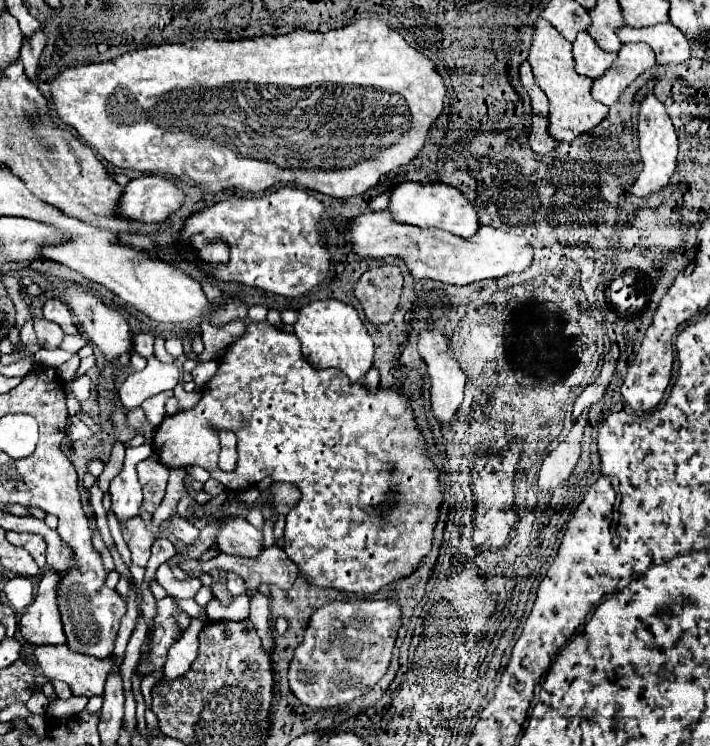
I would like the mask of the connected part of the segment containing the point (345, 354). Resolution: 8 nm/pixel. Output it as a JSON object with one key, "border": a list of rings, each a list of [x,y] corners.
{"border":[[[317,300],[305,304],[295,322],[295,336],[301,342],[303,358],[317,370],[339,368],[351,382],[359,382],[373,366],[373,340],[367,334],[357,310],[339,300]]]}

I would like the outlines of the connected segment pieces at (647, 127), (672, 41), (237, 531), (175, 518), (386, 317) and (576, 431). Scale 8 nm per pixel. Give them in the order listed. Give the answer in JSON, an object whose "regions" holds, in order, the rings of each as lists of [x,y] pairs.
{"regions":[[[[647,94],[639,104],[637,136],[639,136],[639,152],[641,152],[643,170],[631,186],[631,194],[649,196],[653,192],[659,192],[663,186],[667,186],[667,182],[677,166],[677,134],[673,130],[673,122],[671,122],[669,114],[665,112],[665,106],[653,94]]],[[[671,22],[649,28],[629,28],[623,24],[617,28],[617,36],[623,42],[647,42],[655,52],[657,64],[679,64],[691,56],[691,44],[687,36]]],[[[211,512],[205,514],[207,524],[219,524],[219,534],[217,534],[217,546],[225,554],[235,554],[235,556],[249,556],[255,558],[261,550],[261,532],[251,526],[243,516],[233,516],[227,512]]],[[[173,512],[171,516],[169,516],[169,526],[167,526],[167,530],[177,538],[177,540],[181,540],[183,544],[193,544],[195,540],[197,540],[197,536],[199,536],[199,530],[193,526],[193,524],[189,524],[179,512]]],[[[383,264],[379,268],[373,268],[361,276],[361,280],[355,284],[355,298],[361,302],[363,312],[371,324],[387,324],[397,310],[399,294],[403,288],[403,276],[397,266]]],[[[579,418],[573,426],[573,430],[565,436],[563,442],[559,442],[543,460],[541,472],[539,472],[539,480],[537,480],[537,488],[539,490],[555,490],[565,478],[569,478],[569,474],[573,472],[577,460],[579,460],[579,452],[581,452],[581,430],[585,426],[585,420]]]]}

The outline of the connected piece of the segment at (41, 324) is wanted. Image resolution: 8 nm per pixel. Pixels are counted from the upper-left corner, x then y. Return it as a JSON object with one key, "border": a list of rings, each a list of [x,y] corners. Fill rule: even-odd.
{"border":[[[35,318],[33,328],[35,328],[35,334],[37,334],[37,340],[45,348],[57,348],[59,342],[63,340],[63,336],[65,336],[57,324],[53,324],[53,322],[45,320],[45,318]]]}

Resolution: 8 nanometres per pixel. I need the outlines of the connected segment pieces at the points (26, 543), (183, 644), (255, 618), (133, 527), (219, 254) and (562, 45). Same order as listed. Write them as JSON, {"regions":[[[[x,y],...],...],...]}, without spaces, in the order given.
{"regions":[[[[7,532],[7,540],[13,544],[13,546],[21,546],[25,548],[33,560],[43,568],[47,562],[45,562],[45,550],[47,550],[47,544],[45,540],[39,536],[39,534],[29,534],[29,532]]],[[[191,618],[191,626],[187,632],[183,632],[181,640],[169,648],[169,656],[163,668],[163,678],[179,678],[189,670],[193,660],[197,658],[197,648],[199,648],[199,632],[203,628],[203,622],[199,618]]],[[[259,590],[253,592],[249,620],[257,628],[261,640],[263,640],[265,650],[273,650],[275,642],[273,642],[273,634],[269,634],[269,598],[265,594],[261,594]]],[[[139,514],[133,520],[129,520],[129,524],[125,524],[123,540],[131,550],[131,560],[139,566],[145,566],[151,554],[151,546],[155,542],[155,534],[145,526]]],[[[195,236],[195,248],[201,252],[201,258],[205,262],[227,262],[229,258],[229,248],[225,242],[215,242],[215,244],[207,244],[201,236]]],[[[537,18],[533,26],[535,28],[527,62],[533,68],[537,86],[549,98],[549,134],[559,142],[571,142],[577,138],[577,134],[597,126],[607,116],[609,108],[591,98],[591,80],[575,72],[571,42],[567,42],[545,18]]]]}

